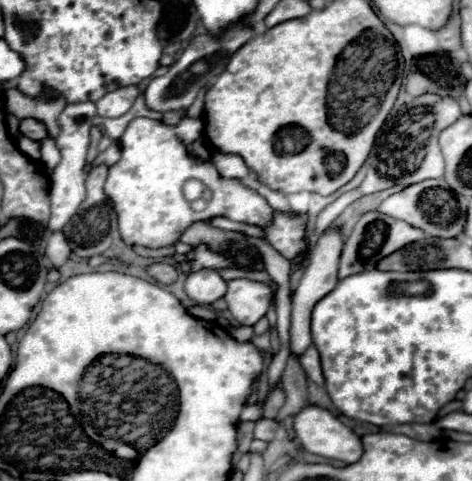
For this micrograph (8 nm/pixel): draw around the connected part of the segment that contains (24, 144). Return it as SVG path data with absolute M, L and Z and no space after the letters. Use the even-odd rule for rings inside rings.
M20 137L16 143L18 143L18 149L20 149L24 155L28 155L28 157L34 159L34 161L40 161L40 153L38 153L38 143L36 143L36 141L30 141L28 137Z

